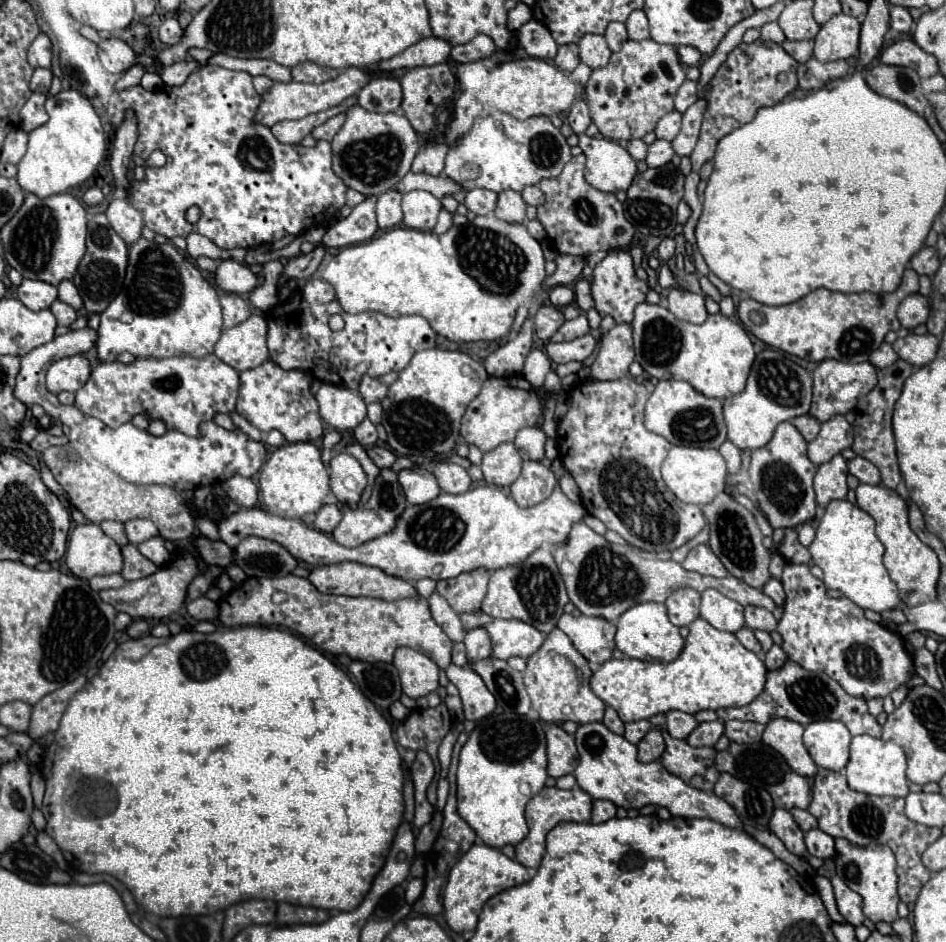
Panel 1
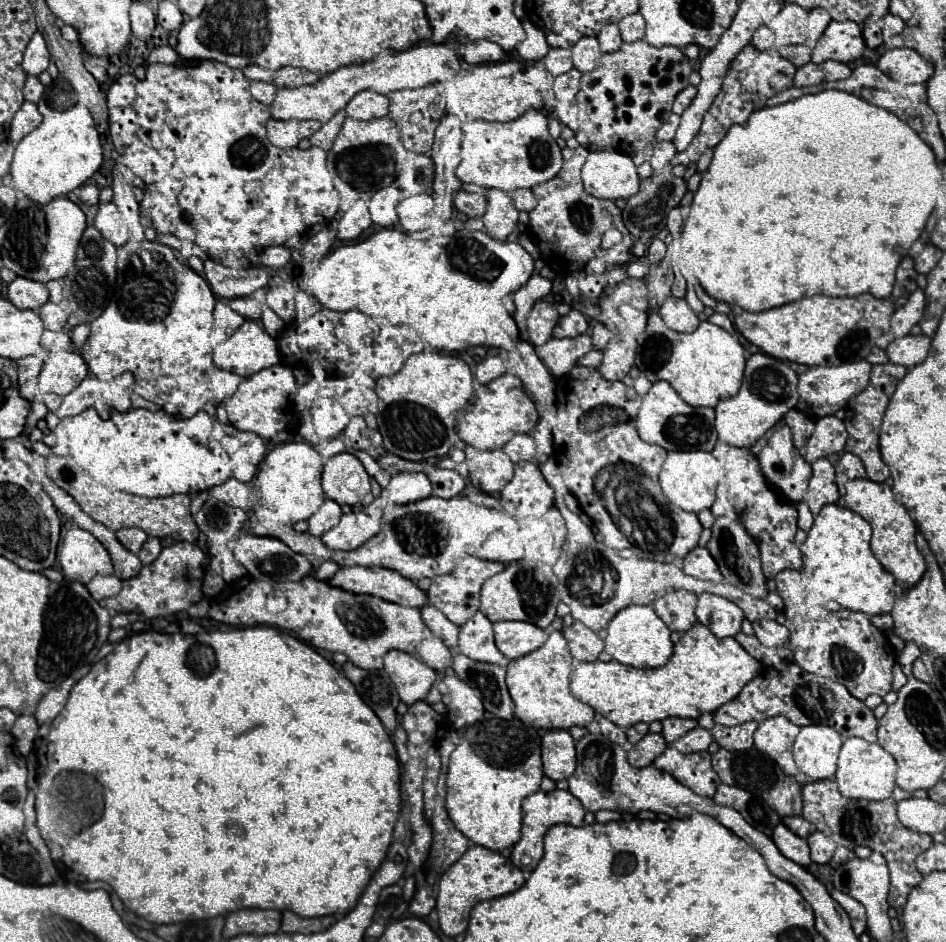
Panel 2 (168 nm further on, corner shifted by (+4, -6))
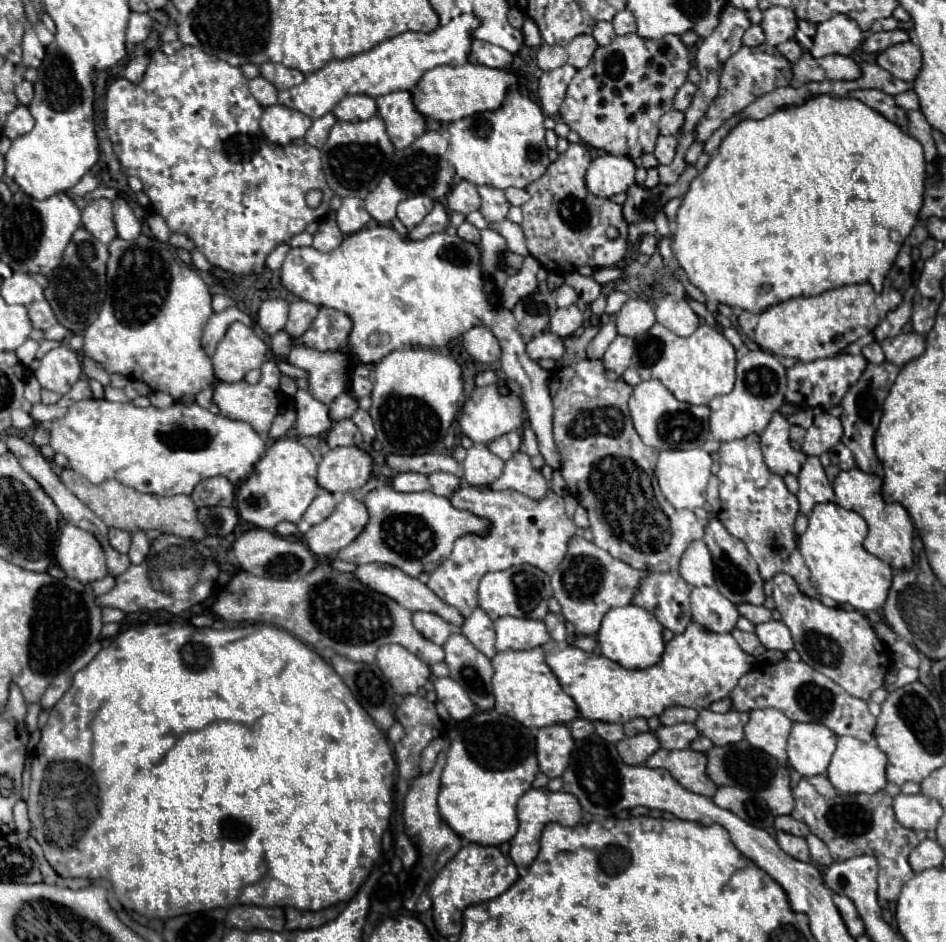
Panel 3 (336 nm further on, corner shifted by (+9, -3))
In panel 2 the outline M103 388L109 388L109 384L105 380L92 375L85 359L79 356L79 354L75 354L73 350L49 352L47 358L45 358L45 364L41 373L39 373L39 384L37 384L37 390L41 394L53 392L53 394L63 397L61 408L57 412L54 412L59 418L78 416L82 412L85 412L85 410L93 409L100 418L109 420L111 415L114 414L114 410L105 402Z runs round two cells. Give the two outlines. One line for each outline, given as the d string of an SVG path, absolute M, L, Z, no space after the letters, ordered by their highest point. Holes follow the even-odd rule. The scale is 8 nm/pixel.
M73 350L49 352L39 373L37 390L41 394L53 392L57 396L65 397L90 374L85 359Z
M92 374L88 375L73 392L63 397L61 408L54 413L59 418L70 418L78 416L85 410L93 409L100 418L109 420L111 415L114 414L114 410L105 402L103 388L109 388L109 384L105 380L101 380Z

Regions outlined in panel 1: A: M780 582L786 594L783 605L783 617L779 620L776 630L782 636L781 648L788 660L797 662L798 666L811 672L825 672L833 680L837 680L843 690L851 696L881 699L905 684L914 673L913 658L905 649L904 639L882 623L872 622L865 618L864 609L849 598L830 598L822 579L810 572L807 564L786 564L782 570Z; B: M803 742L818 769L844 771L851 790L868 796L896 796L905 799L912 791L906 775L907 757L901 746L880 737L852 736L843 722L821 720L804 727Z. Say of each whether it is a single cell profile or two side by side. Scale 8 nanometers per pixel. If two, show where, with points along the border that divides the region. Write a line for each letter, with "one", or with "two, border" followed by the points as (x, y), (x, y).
A: one
B: two, border (852, 736), (848, 745), (848, 760), (844, 770)

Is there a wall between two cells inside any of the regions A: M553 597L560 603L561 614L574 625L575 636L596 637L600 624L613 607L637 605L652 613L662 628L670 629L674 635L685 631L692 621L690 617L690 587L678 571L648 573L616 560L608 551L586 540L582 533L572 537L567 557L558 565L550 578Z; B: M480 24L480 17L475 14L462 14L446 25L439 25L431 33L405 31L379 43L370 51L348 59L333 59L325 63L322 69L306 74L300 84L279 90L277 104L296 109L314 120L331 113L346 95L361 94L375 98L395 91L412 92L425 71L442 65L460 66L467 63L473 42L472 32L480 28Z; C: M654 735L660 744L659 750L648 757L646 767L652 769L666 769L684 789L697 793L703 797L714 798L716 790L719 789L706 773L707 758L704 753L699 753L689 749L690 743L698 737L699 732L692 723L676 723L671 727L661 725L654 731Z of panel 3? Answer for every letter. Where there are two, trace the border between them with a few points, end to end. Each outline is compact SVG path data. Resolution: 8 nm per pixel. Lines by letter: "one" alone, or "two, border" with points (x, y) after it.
A: two, border (647, 573), (636, 584), (636, 590), (632, 594), (631, 603)
B: one
C: two, border (660, 748), (674, 749), (688, 748)

